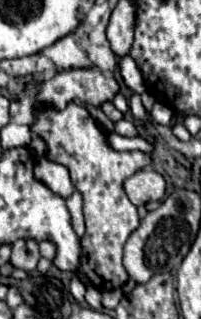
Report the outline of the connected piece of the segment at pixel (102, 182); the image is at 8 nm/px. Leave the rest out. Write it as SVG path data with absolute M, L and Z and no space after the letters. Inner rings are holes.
M69 103L63 110L40 107L36 110L35 130L47 143L47 159L69 169L75 189L83 195L83 215L87 233L81 239L81 271L99 291L119 289L125 285L127 271L123 267L123 245L139 227L135 205L123 191L123 181L135 171L147 169L153 161L141 151L113 151L107 143L107 131L97 125L91 113L77 103Z

